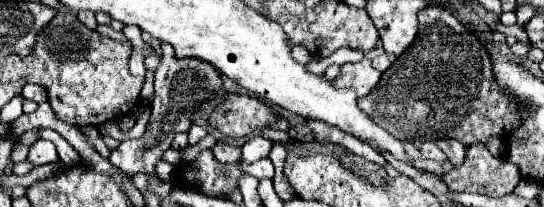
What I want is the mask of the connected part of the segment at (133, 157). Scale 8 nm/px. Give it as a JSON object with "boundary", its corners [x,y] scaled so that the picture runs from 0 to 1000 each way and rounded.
{"boundary":[[[296,213],[296,232],[300,271],[292,329],[285,338],[285,464],[278,493],[274,618],[252,676],[226,676],[200,754],[200,783],[222,812],[233,850],[244,850],[252,831],[270,831],[285,850],[285,792],[296,773],[300,725],[314,705],[318,657],[351,618],[358,522],[392,464],[417,454],[406,386],[406,348],[395,319],[384,319],[366,280],[322,280],[322,251],[311,213]]]}

